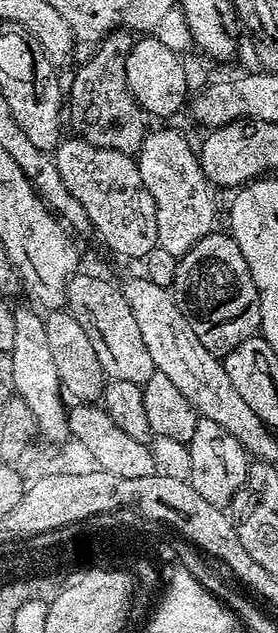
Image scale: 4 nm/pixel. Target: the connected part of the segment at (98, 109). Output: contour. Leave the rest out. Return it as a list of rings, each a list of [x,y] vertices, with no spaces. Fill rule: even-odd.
[[[115,31],[108,37],[103,37],[97,42],[94,54],[79,67],[68,81],[68,121],[74,124],[73,132],[83,141],[92,143],[97,149],[111,149],[131,155],[137,154],[144,143],[148,132],[147,114],[138,106],[138,101],[130,94],[128,75],[126,74],[126,57],[135,43],[135,34],[129,31]]]

